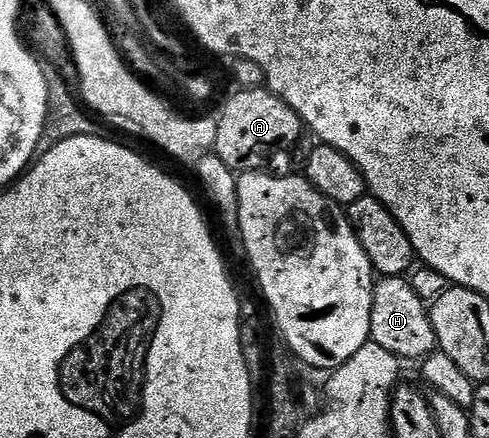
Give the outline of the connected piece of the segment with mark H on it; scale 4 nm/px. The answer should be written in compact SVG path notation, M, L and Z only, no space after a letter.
M381 277L373 285L370 328L372 329L371 341L386 348L386 352L393 359L417 358L417 360L423 360L428 355L437 353L437 340L429 307L419 298L407 277Z

